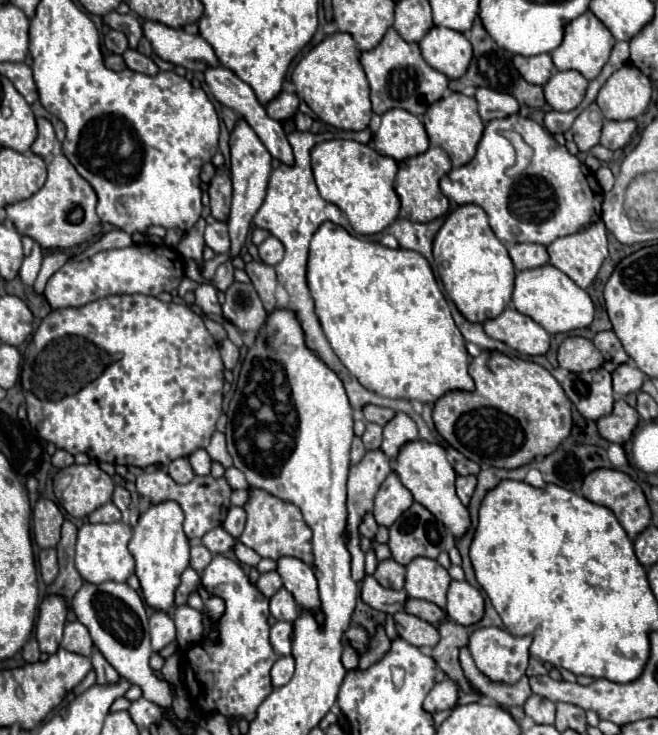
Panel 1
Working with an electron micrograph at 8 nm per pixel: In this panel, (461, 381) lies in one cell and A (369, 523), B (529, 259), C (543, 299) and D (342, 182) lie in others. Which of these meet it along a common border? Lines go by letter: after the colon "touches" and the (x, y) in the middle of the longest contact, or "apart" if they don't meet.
A: apart
B: apart
C: apart
D: touches (362, 235)

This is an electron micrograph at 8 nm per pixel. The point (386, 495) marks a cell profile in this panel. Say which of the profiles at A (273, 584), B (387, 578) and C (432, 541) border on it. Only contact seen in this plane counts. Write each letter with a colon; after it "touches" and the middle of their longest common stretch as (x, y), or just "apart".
A: apart
B: apart
C: touches (401, 514)

